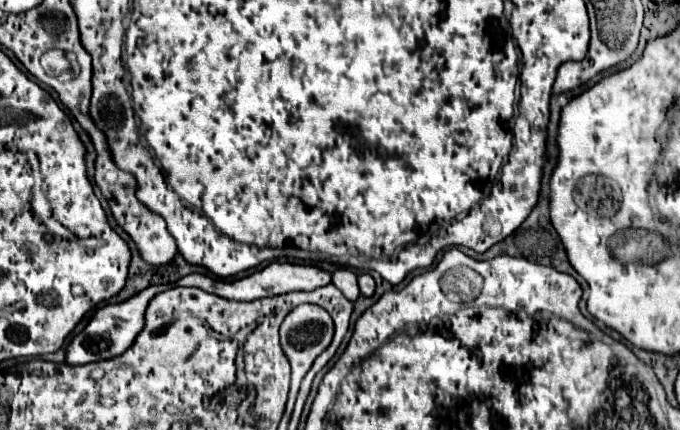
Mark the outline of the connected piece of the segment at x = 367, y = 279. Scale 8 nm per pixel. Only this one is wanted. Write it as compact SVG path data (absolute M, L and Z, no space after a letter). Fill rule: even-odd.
M362 274L362 276L358 276L358 286L360 286L362 296L372 296L372 294L374 294L374 288L376 288L374 278L372 278L370 274Z

